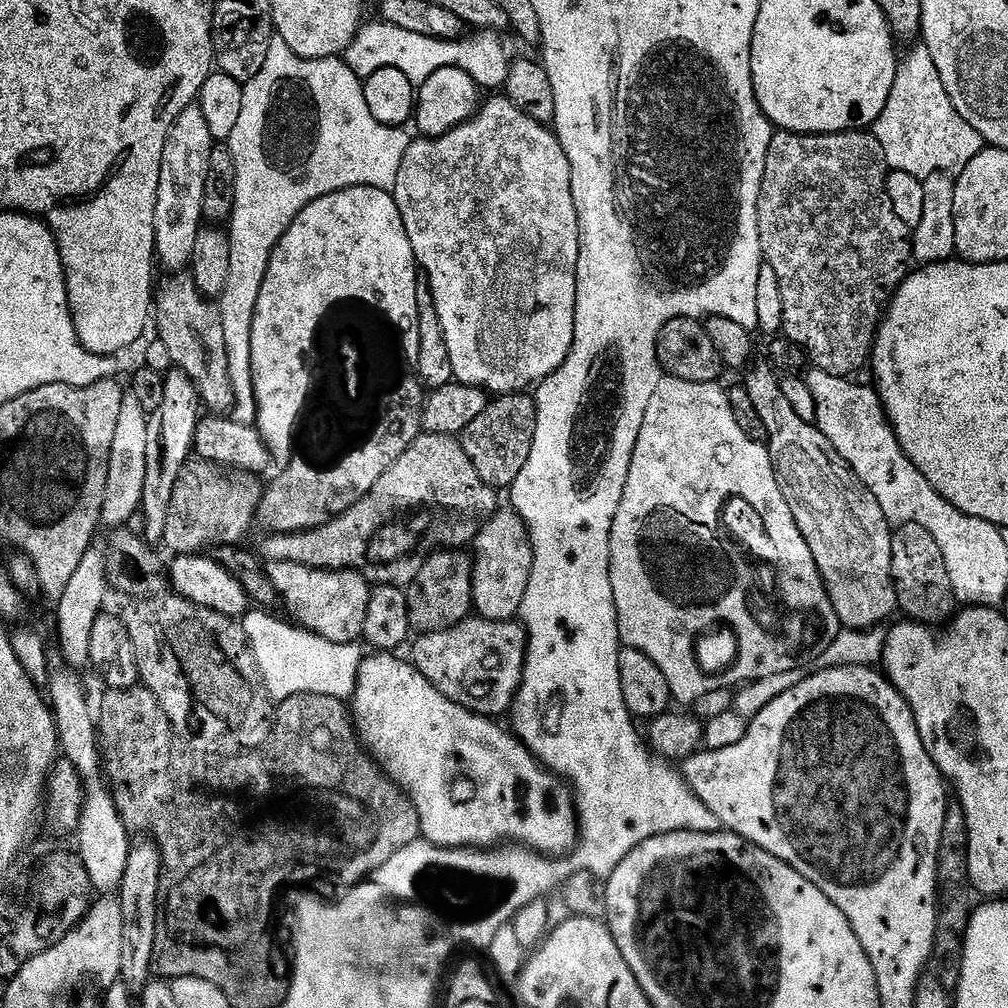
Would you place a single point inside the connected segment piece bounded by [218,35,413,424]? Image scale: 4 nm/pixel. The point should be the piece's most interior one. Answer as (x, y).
(305, 131)

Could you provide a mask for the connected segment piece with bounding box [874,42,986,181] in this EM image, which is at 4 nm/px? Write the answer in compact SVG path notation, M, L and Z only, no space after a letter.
M922 42L912 47L916 46L905 56L903 53L897 63L894 90L890 90L886 110L876 120L874 135L882 142L882 154L886 154L891 171L914 174L914 178L924 181L935 172L959 174L986 145L978 130L954 110L930 50Z

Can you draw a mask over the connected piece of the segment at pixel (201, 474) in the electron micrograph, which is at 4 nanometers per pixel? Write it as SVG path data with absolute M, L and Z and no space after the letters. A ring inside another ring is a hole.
M199 458L193 459L184 467L182 474L178 474L174 498L170 498L170 514L166 514L163 547L168 547L172 554L200 554L221 544L240 544L248 527L253 527L256 508L260 504L262 484L256 480L259 479L253 473L236 470L229 474L223 467Z

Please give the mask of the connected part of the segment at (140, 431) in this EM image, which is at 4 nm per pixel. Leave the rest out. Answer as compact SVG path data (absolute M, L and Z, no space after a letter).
M131 394L125 395L122 402L122 410L118 413L118 426L114 429L114 442L110 446L110 470L106 478L106 498L102 502L102 521L109 529L119 528L127 525L130 514L141 511L140 503L142 502L142 486L146 482L146 426L148 425L149 413L142 410L142 406L138 402L138 398L134 398Z

